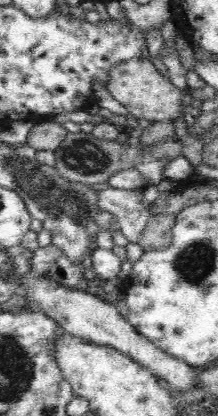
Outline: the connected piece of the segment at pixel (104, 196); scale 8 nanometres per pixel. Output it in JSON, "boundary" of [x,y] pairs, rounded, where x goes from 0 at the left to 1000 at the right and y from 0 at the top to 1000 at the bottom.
{"boundary":[[[482,452],[454,459],[445,493],[532,519],[555,558],[596,582],[633,582],[670,548],[693,490],[656,490],[647,459]]]}

